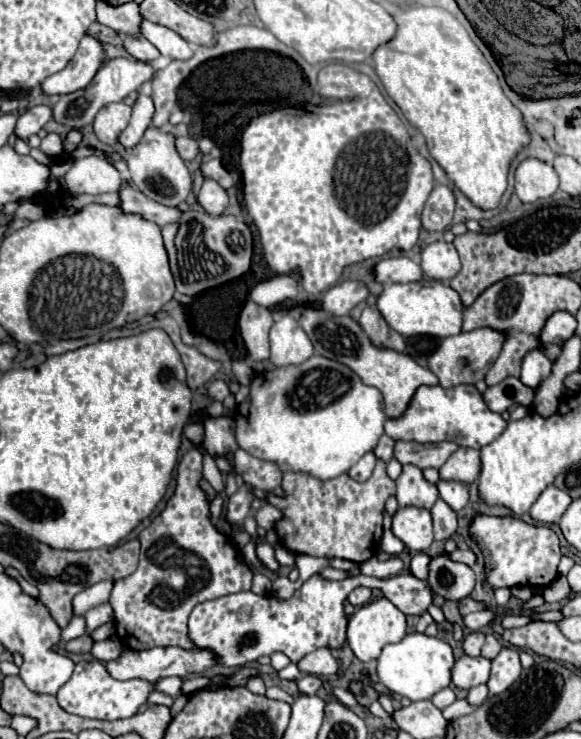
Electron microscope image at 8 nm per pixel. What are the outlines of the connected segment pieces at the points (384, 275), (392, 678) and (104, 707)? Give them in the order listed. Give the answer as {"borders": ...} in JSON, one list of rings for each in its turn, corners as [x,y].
{"borders":[[[[388,257],[380,259],[374,265],[374,277],[378,283],[408,283],[408,281],[420,281],[424,277],[420,265],[416,265],[408,257]]],[[[408,633],[402,641],[390,643],[378,657],[378,677],[390,691],[408,697],[410,701],[430,699],[440,689],[450,685],[450,667],[454,655],[446,641],[440,637],[428,637],[426,633]]],[[[80,661],[74,667],[72,677],[68,683],[58,691],[58,703],[64,711],[80,717],[90,717],[90,719],[124,719],[132,717],[140,705],[146,703],[148,695],[152,691],[150,681],[140,681],[140,679],[128,679],[128,681],[118,681],[114,679],[104,663],[100,661]]]]}

